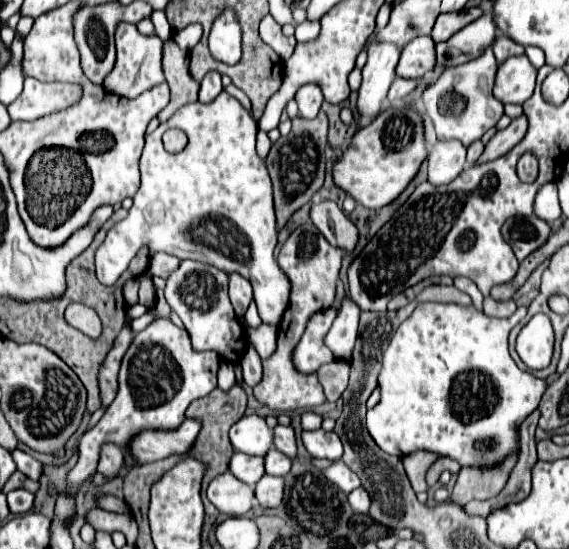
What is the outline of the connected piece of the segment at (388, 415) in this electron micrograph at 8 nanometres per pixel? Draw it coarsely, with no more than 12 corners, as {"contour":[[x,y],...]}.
{"contour":[[419,303],[383,353],[367,429],[389,455],[490,467],[545,380],[527,313]]}

